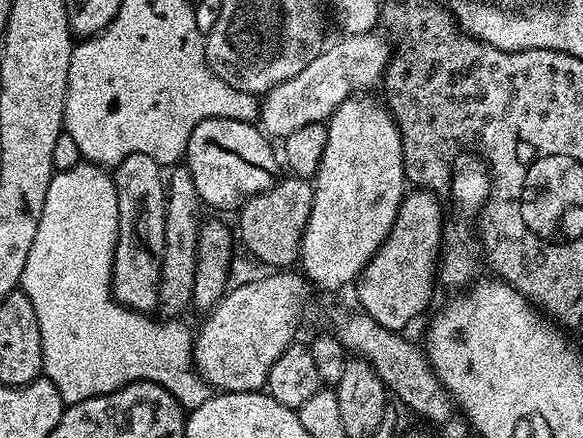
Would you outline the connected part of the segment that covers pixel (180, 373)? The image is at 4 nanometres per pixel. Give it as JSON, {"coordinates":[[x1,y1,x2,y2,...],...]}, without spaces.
{"coordinates":[[82,161,65,171,56,171,53,174,50,185,46,189,46,201,42,205,42,221,38,221,38,233,34,233,34,245,30,245,30,253,26,256,26,267,22,269,19,290,34,305,34,313,38,317,38,329,42,333,42,357,44,358,43,374,58,389,65,405,81,403,90,397,105,395,111,391,118,390,128,383,139,383,140,381,150,381,162,385,171,393,185,412,198,409,198,405,205,403,210,398,210,388,207,381,200,376,196,370,196,365,192,361,192,344,194,342,193,328,188,328,183,323,183,318,172,317,168,323,155,323,152,317,147,314,131,311,129,307,123,307,112,297,112,262,114,261,114,249,116,248,116,238,118,237,118,193,116,192,116,180,105,168,98,167,94,163]]}

